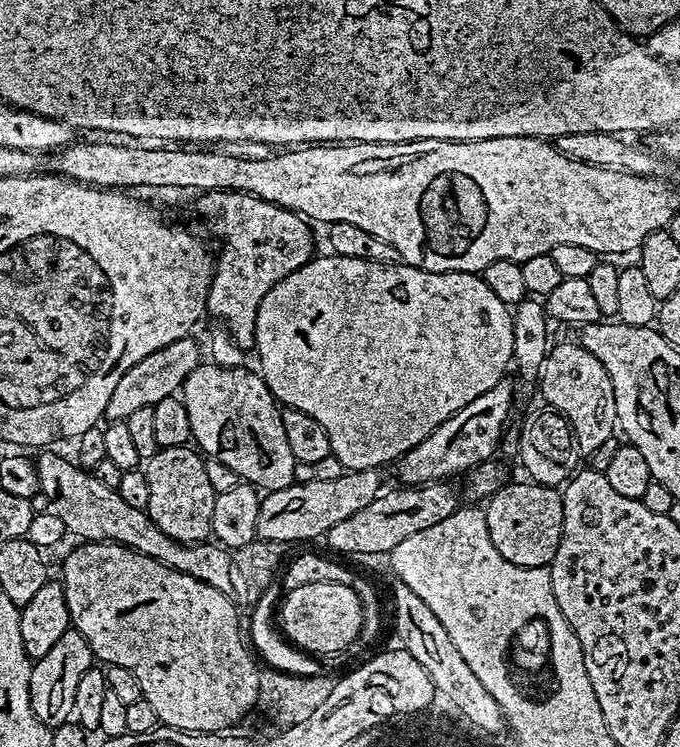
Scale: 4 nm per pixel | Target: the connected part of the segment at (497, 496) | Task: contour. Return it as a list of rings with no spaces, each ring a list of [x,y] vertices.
[[[509,482],[503,490],[495,492],[487,501],[484,517],[490,530],[490,538],[502,554],[514,566],[543,568],[551,565],[560,545],[564,529],[564,497],[555,487],[527,482]]]

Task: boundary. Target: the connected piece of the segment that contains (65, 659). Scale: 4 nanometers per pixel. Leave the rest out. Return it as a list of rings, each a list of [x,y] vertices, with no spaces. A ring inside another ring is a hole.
[[[68,627],[66,634],[54,642],[54,647],[41,660],[32,664],[30,674],[30,706],[46,727],[53,730],[73,719],[76,707],[74,694],[78,694],[78,682],[82,682],[82,674],[94,667],[94,657],[90,642],[86,642],[83,634],[74,627]]]

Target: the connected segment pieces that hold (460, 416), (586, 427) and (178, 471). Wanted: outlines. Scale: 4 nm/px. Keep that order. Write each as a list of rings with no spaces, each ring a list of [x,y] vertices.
[[[508,378],[499,380],[490,390],[486,390],[486,394],[482,394],[478,398],[474,398],[474,402],[462,406],[462,410],[458,410],[450,418],[446,418],[446,422],[442,422],[442,426],[438,426],[425,440],[418,442],[418,446],[414,446],[405,456],[395,461],[394,469],[396,468],[396,476],[400,479],[397,481],[404,486],[448,482],[453,479],[451,476],[461,475],[460,477],[463,477],[482,462],[493,459],[500,451],[501,440],[505,439],[504,427],[507,426],[508,419],[512,416],[512,403],[516,400],[516,388],[510,380]]]
[[[578,342],[560,344],[551,349],[544,359],[542,371],[539,373],[540,392],[549,409],[564,416],[574,430],[581,449],[603,449],[604,443],[613,439],[618,428],[616,407],[614,406],[614,386],[610,382],[610,374],[590,350],[586,350]]]
[[[195,447],[162,448],[146,462],[143,469],[150,486],[150,502],[146,509],[148,516],[156,523],[158,530],[183,544],[203,544],[212,536],[214,498],[217,492],[210,486],[206,474],[205,457]]]

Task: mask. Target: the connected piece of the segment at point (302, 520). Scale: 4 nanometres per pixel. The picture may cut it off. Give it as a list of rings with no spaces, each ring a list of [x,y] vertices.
[[[378,468],[357,472],[346,470],[342,478],[333,478],[330,482],[316,479],[314,482],[295,483],[282,490],[267,493],[260,502],[256,535],[259,539],[273,540],[285,546],[291,546],[295,540],[327,537],[329,530],[338,526],[338,522],[350,518],[350,514],[358,514],[358,510],[370,506],[370,502],[374,502],[381,495],[385,487],[384,474]]]

